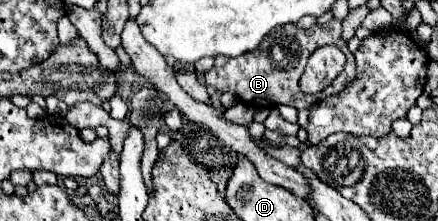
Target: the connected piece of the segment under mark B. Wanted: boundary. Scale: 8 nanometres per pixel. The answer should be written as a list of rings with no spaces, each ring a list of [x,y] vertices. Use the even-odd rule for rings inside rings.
[[[332,18],[328,24],[314,24],[306,30],[298,28],[296,24],[280,26],[272,32],[274,36],[268,34],[268,38],[264,38],[264,42],[260,42],[260,46],[256,50],[250,50],[248,54],[240,54],[236,58],[216,56],[216,64],[212,70],[204,74],[204,82],[216,86],[222,92],[234,92],[250,108],[270,108],[276,104],[290,104],[290,106],[296,106],[298,110],[310,108],[312,104],[318,102],[318,98],[324,98],[326,94],[338,94],[348,84],[348,80],[356,78],[354,54],[348,50],[346,42],[340,38],[340,32],[342,32],[342,26],[340,26],[340,20],[336,18]],[[324,44],[336,44],[346,54],[346,66],[340,72],[340,76],[336,76],[336,80],[322,92],[304,94],[298,86],[298,80],[304,72],[308,56]]]

